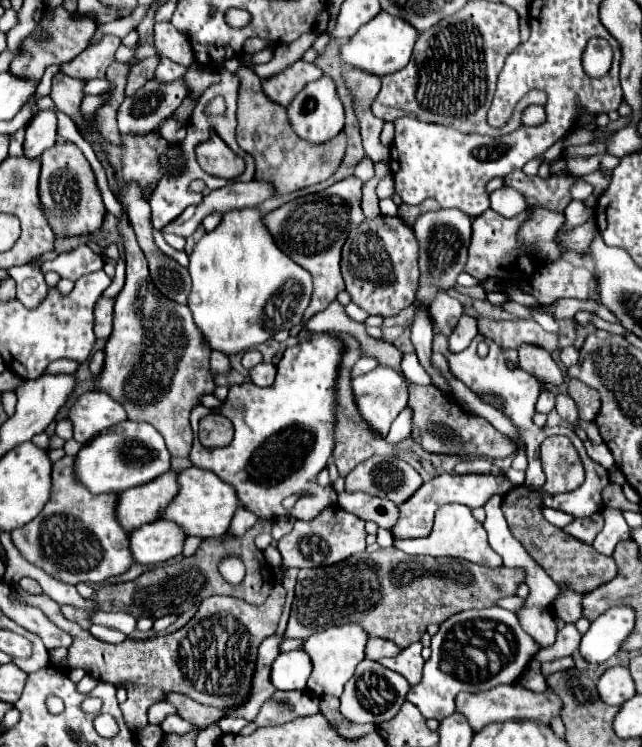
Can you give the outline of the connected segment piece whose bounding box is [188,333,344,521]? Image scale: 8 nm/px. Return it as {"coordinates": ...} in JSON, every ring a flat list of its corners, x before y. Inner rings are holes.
{"coordinates":[[312,335,294,347,288,347,278,361,278,375,274,385,262,389,254,383,232,385,228,397,218,407,218,413,234,419,234,439,228,447,208,449,198,441,198,419,213,410,198,405,192,409,190,423,194,431,194,447,188,455,194,467,206,469,234,485,240,505,250,509,260,519,294,517,310,521,338,501,334,489,318,485,316,477,332,455,332,427,334,427,334,383,344,345,328,335],[308,491,312,495,300,497,292,511,282,507,282,499]]}

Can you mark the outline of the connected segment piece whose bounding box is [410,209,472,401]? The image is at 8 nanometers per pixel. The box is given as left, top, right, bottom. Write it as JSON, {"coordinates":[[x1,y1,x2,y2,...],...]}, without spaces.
{"coordinates":[[438,209,438,211,422,213,416,219,414,227,412,227,414,235,418,239,418,245,420,245,420,251,418,251,420,283,418,283,418,297,416,297,416,303,414,303,416,317,414,317,412,325,410,325,410,329,412,329,410,339,414,343,414,349,416,349,416,355,418,355,420,363,424,365,428,375,432,377,432,383,438,389,442,389,444,395,448,395,454,401,458,401,458,399,450,393,450,389,446,387,444,379,430,365,430,355,432,355,430,347,432,347,432,337,436,333,436,325,434,325,434,321,430,317,430,305,440,293,446,293,456,285,458,275,466,267,466,253,468,253,468,247,470,247,470,223,472,223,472,219,466,217,466,213,462,213,458,209]]}

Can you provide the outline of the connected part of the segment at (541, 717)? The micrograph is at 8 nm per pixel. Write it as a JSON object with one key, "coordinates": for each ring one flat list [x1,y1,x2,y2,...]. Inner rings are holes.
{"coordinates":[[520,683,514,685,499,685,490,689,490,691,480,691,480,693,458,693,458,713,462,713,470,727,474,731,484,729,490,723,500,723,496,719,530,719,538,723,550,725,554,717,562,717,562,701,558,701,558,695,548,687,544,693,534,693]]}

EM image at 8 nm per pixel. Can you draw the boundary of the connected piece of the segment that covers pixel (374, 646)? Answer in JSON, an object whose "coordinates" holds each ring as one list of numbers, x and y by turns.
{"coordinates":[[370,637,366,643,366,657,374,659,374,661,378,661,382,657,394,657,398,653,400,653,400,649,392,641,386,641,386,639]]}

